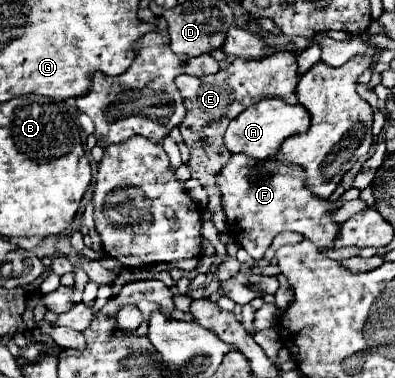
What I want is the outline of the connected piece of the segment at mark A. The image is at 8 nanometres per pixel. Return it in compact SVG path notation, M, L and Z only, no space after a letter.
M266 98L266 100L252 104L238 118L234 118L230 122L230 126L224 134L224 146L228 148L230 154L246 154L254 160L268 160L278 152L280 144L288 136L302 134L308 130L308 126L310 126L310 114L304 106L300 106L300 104L288 106L282 100Z

